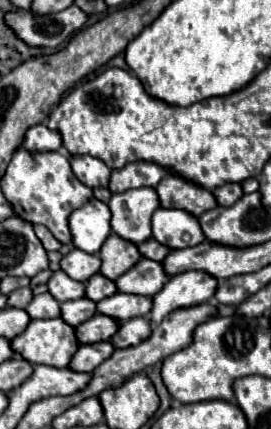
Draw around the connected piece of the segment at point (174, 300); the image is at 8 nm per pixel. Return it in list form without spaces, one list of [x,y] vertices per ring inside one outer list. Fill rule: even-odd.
[[[185,271],[173,275],[165,287],[153,297],[151,321],[159,325],[165,315],[179,307],[193,307],[205,303],[217,291],[217,279],[205,271]]]

